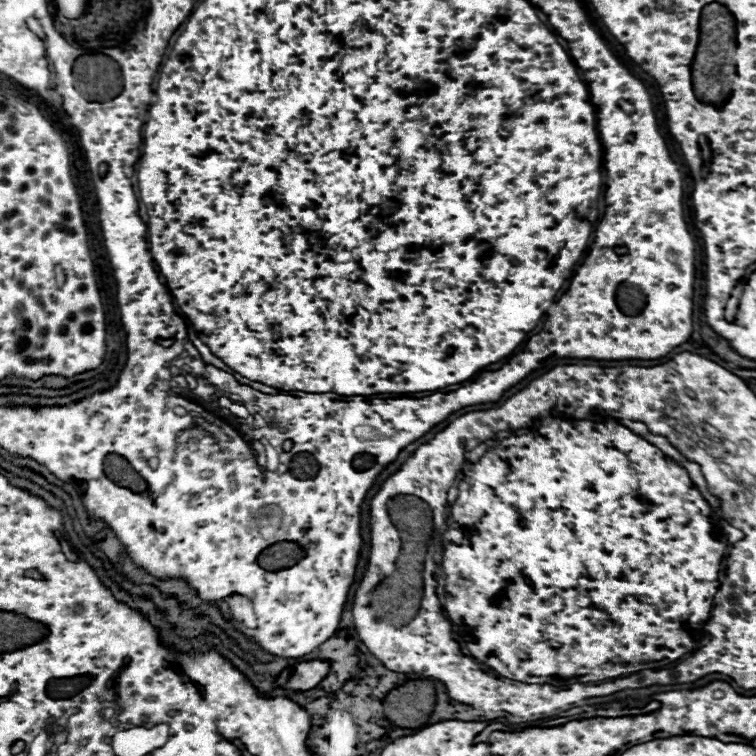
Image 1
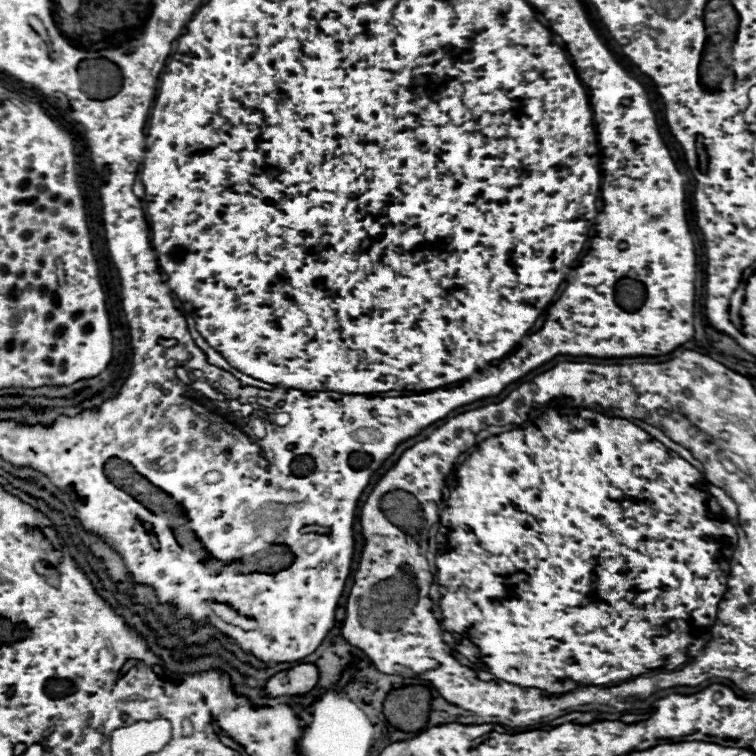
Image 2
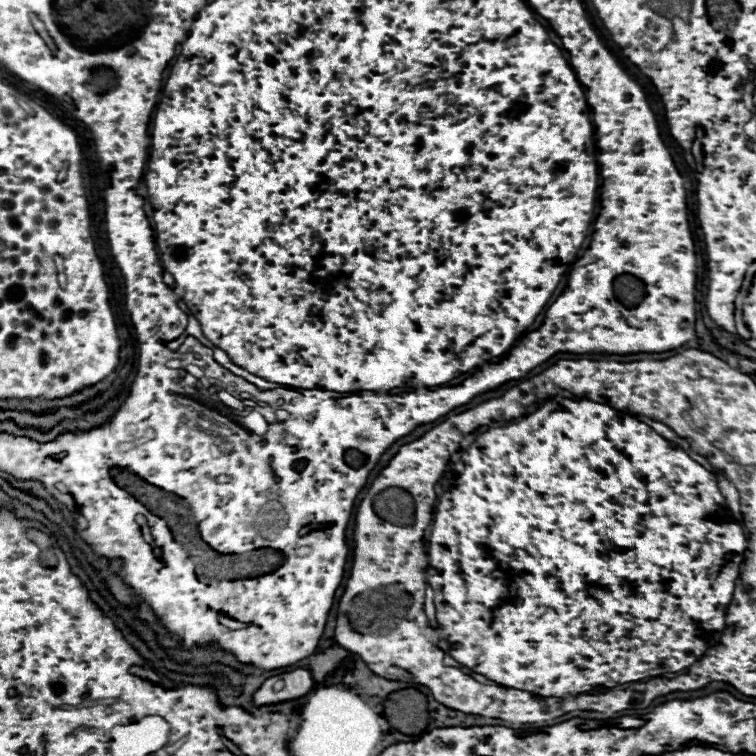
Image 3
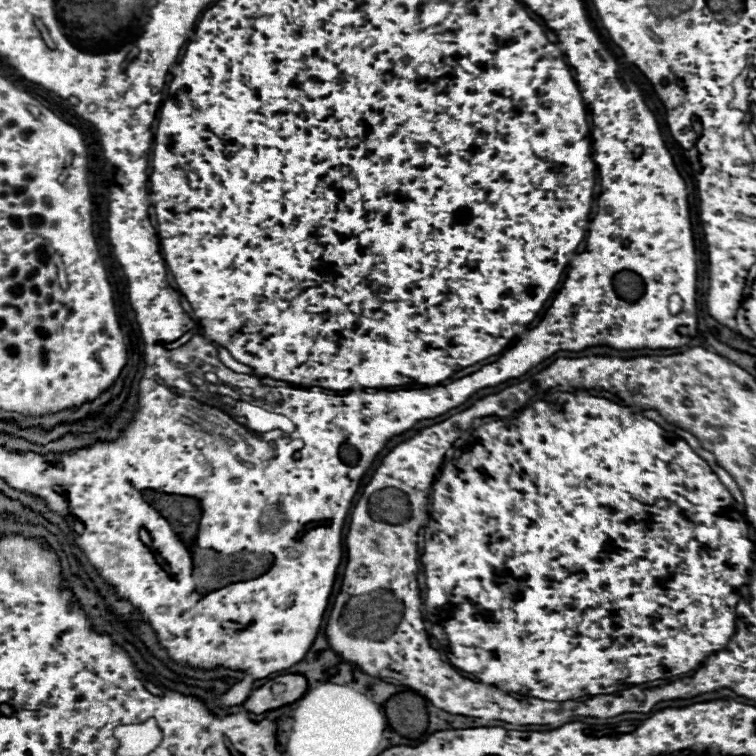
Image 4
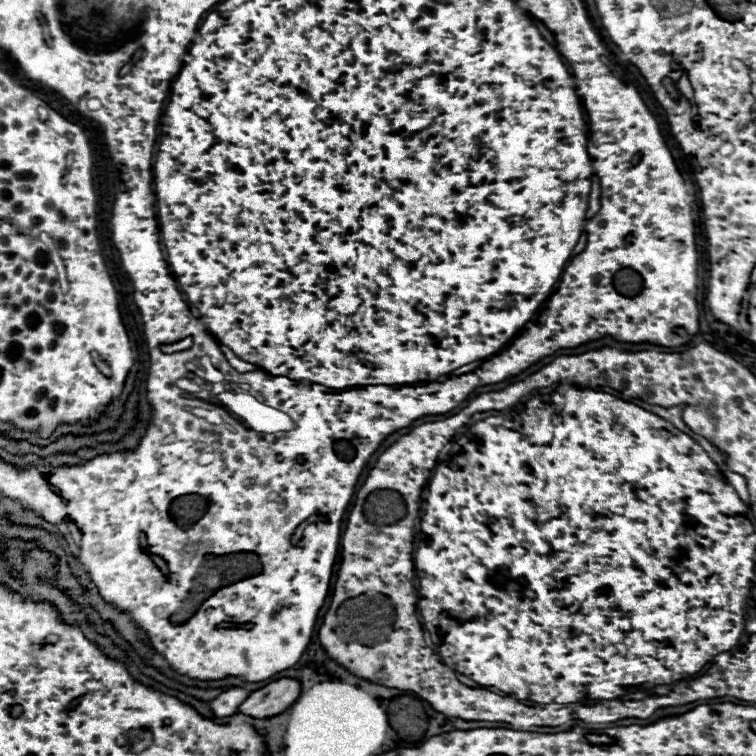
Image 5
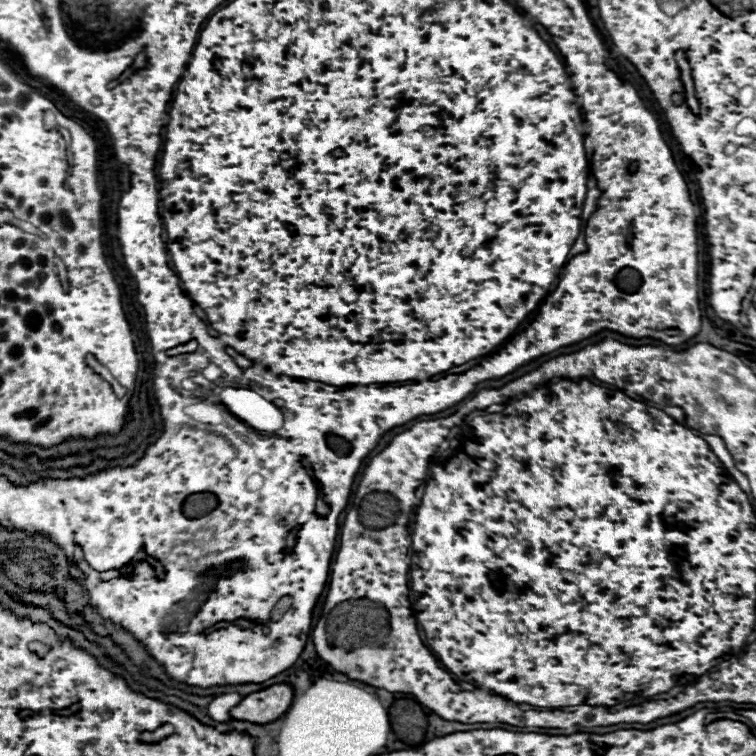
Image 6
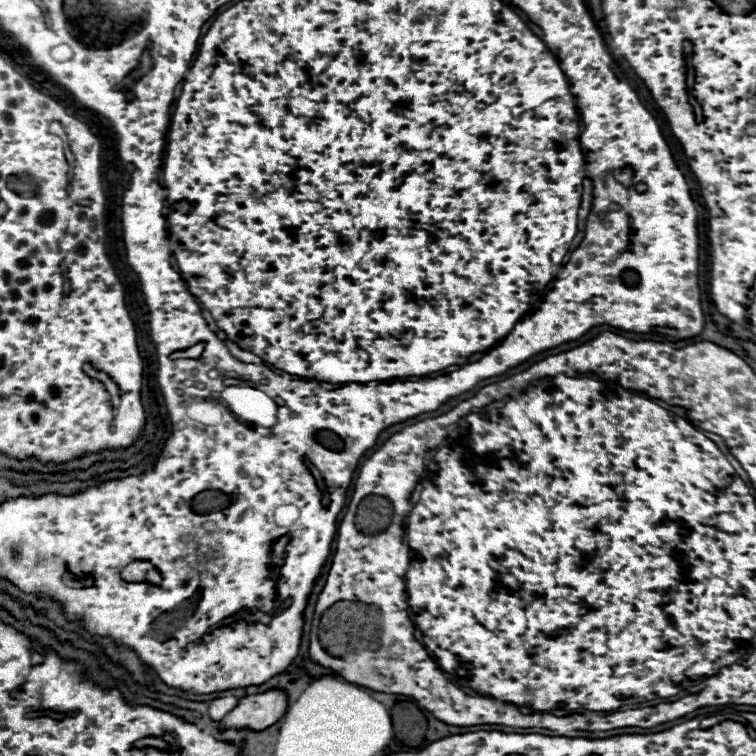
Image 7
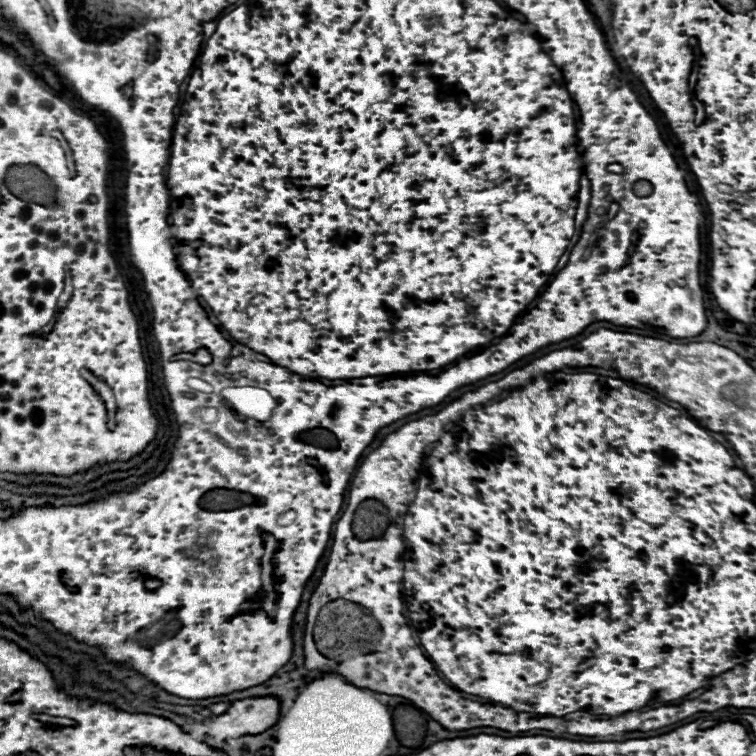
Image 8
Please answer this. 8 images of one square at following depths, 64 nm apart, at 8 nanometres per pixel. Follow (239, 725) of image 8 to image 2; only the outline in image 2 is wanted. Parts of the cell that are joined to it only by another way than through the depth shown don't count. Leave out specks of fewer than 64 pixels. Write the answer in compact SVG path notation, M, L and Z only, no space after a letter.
M298 664L292 670L278 672L266 682L266 692L270 696L284 696L284 694L306 694L318 684L318 666L314 664Z

